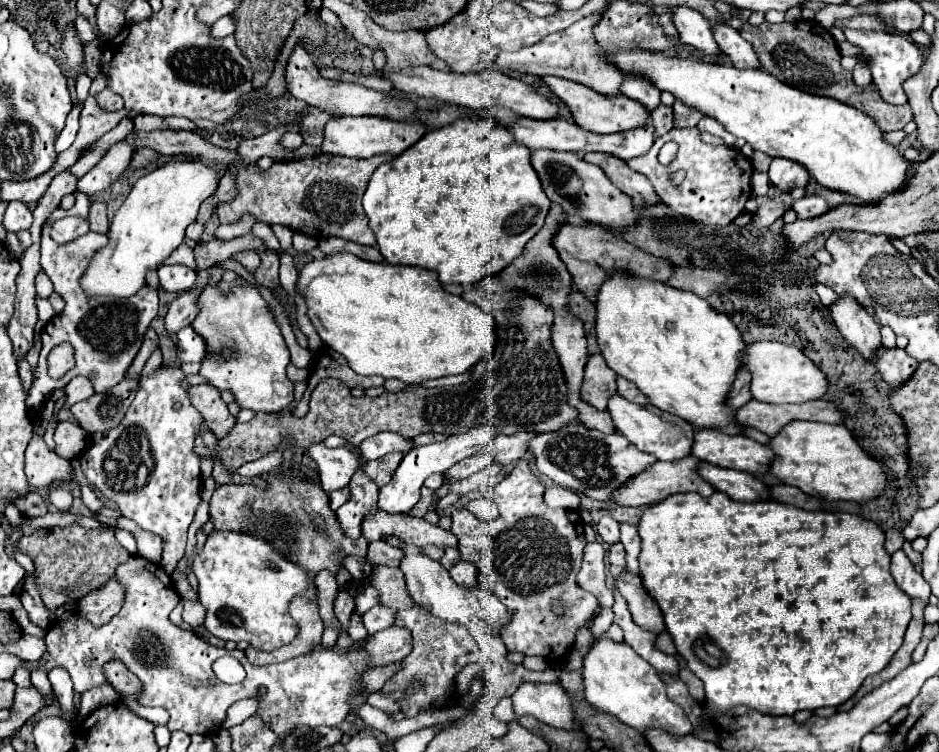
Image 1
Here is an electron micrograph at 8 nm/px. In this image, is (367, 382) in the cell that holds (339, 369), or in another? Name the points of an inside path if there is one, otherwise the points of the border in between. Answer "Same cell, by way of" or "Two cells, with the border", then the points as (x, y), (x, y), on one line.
Same cell, by way of (353, 380)

